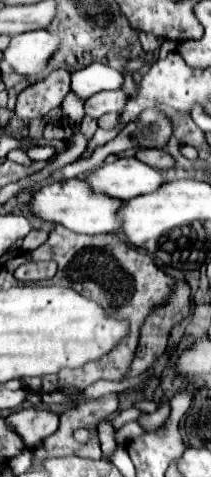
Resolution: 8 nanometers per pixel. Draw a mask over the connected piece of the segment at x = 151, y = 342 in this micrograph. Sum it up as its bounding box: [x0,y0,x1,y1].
[127,280,193,378]

